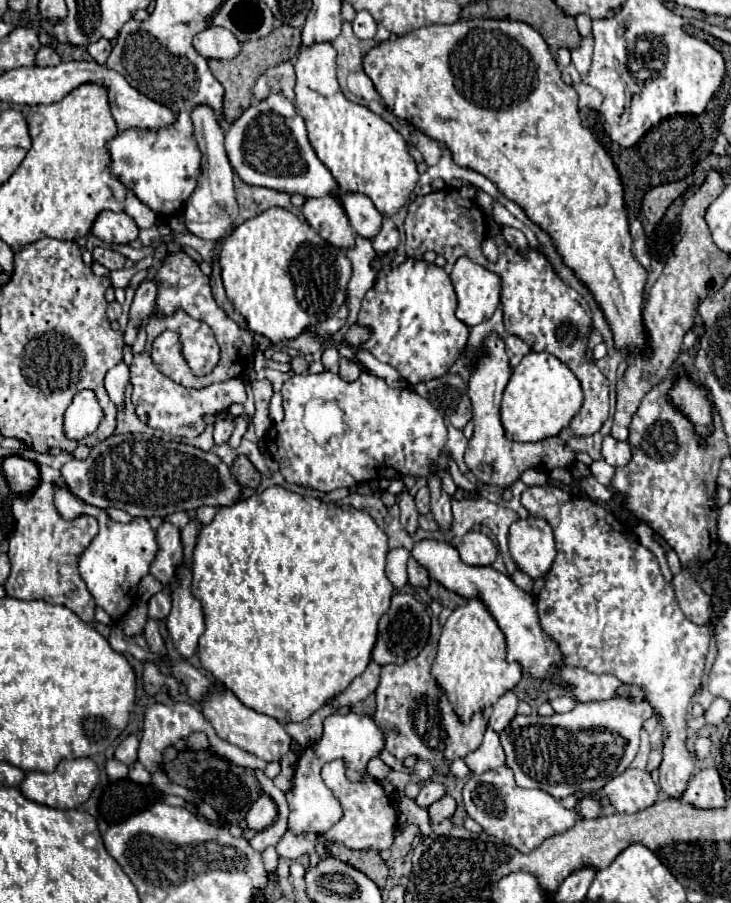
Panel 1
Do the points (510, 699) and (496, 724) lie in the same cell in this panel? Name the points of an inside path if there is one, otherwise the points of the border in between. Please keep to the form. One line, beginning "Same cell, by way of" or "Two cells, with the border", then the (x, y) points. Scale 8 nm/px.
Same cell, by way of (498, 724)

